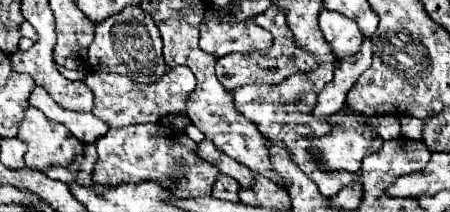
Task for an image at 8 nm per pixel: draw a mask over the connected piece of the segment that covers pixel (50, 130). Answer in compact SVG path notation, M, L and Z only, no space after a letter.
M31 106L25 110L17 138L27 144L25 164L33 170L71 164L81 154L81 148L85 148L63 124L49 120L41 110Z

